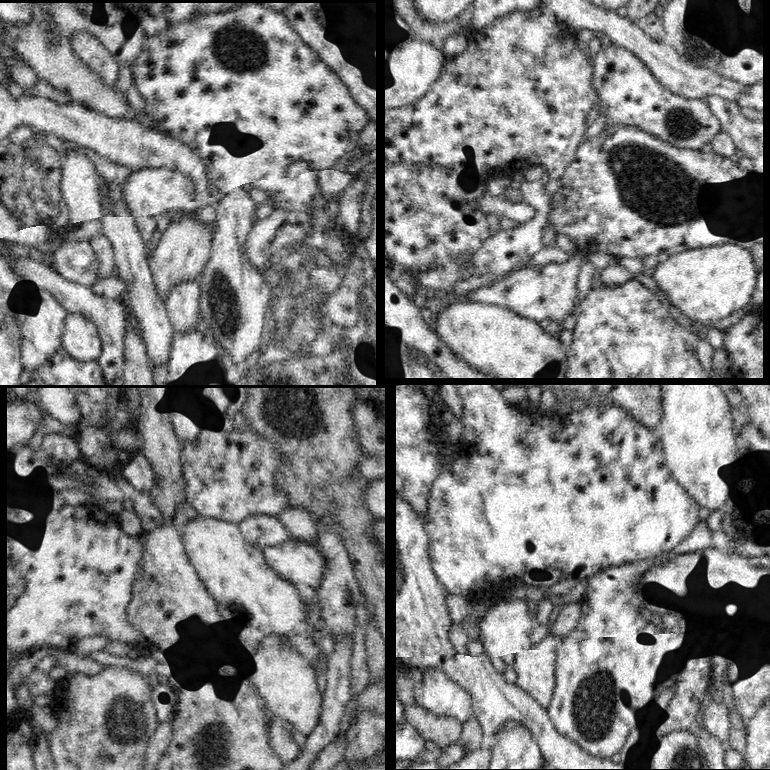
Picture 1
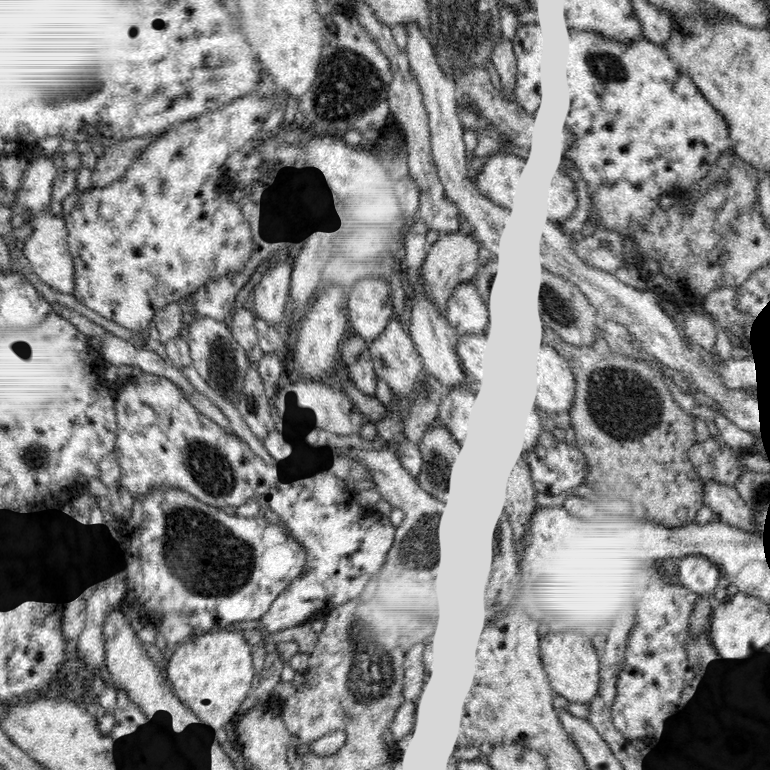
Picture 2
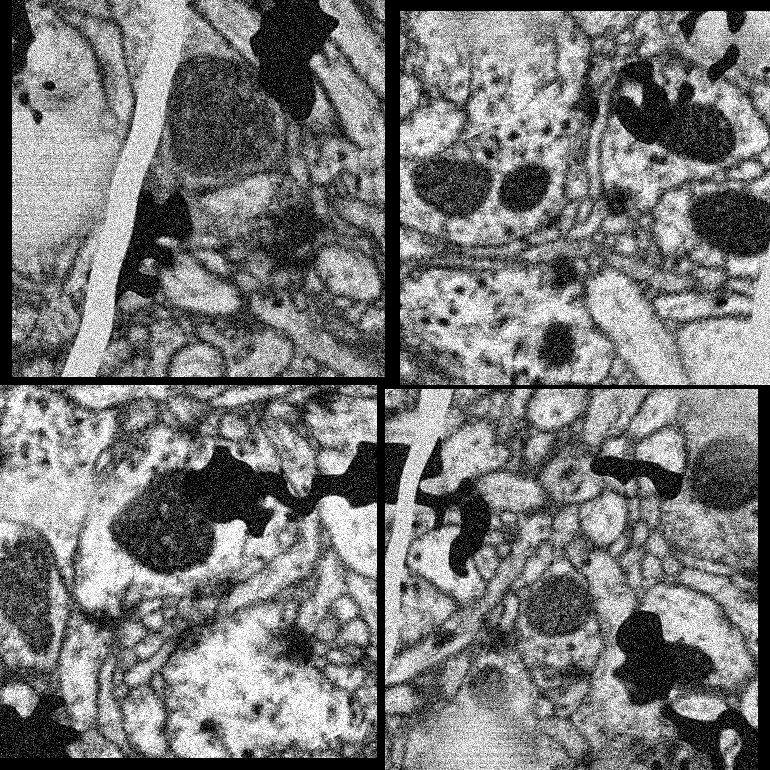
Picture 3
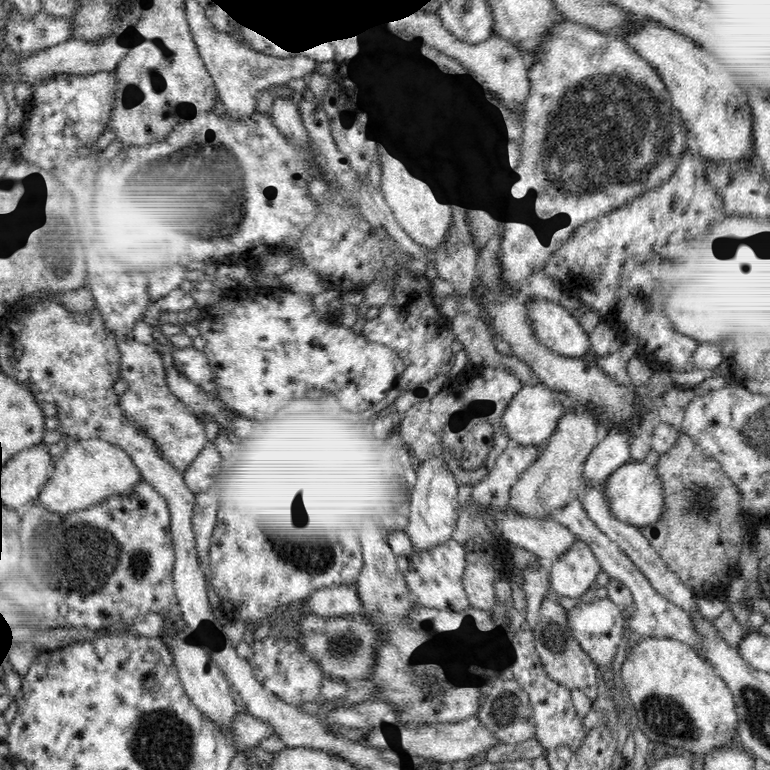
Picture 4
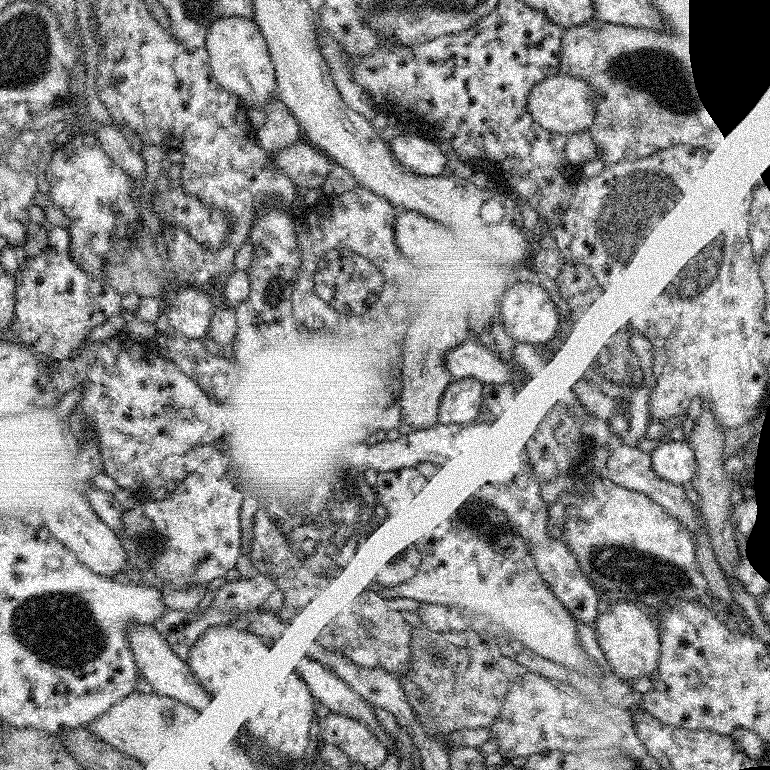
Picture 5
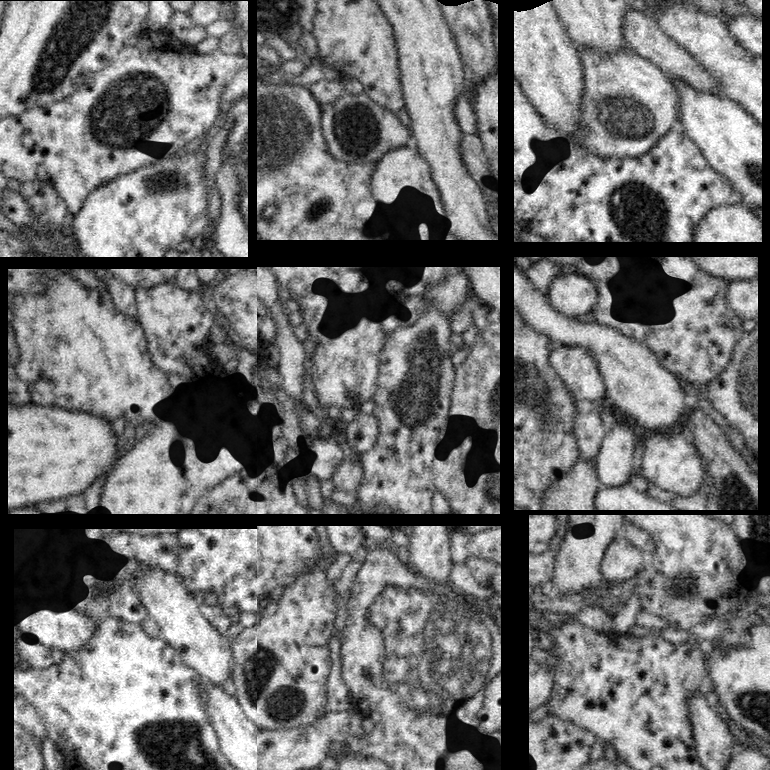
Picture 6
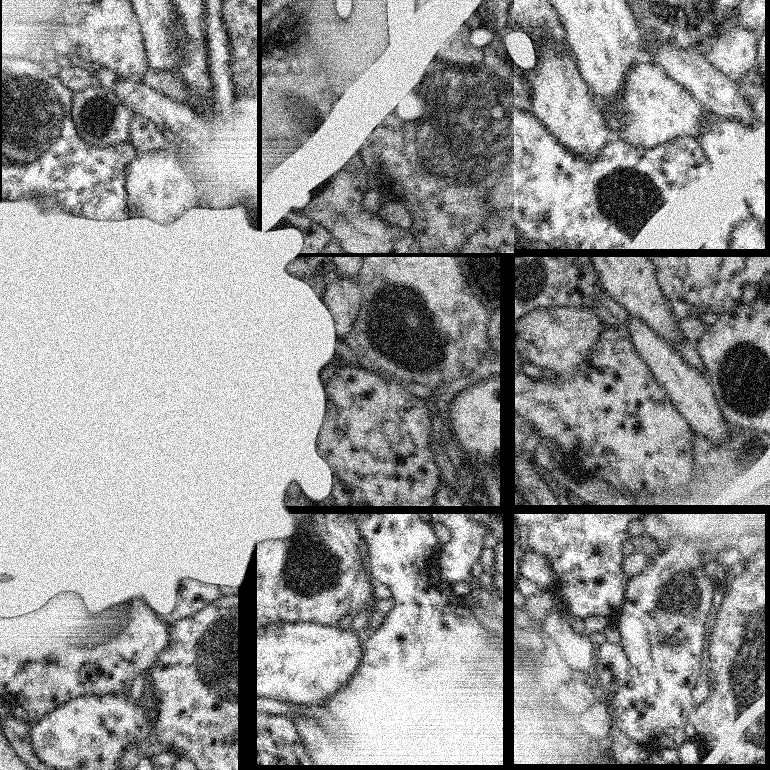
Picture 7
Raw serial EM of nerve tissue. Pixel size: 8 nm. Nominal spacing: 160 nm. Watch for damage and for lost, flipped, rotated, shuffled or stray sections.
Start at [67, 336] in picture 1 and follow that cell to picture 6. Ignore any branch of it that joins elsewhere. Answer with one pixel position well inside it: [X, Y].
[577, 367]

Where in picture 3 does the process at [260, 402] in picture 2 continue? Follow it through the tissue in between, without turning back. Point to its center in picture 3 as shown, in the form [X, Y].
[766, 98]

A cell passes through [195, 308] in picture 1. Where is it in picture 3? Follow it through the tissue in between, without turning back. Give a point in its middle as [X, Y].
[659, 409]

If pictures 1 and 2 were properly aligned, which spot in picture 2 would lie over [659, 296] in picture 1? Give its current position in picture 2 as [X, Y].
[175, 686]

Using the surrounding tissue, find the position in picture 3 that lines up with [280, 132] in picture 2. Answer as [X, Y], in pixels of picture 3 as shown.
[352, 605]

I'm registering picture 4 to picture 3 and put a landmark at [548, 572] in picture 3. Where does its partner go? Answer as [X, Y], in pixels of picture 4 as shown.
[535, 600]

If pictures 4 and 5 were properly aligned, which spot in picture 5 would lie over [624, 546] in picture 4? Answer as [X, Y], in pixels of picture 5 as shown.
[510, 359]

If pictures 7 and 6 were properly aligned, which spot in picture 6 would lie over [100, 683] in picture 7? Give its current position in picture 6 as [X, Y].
[138, 175]

